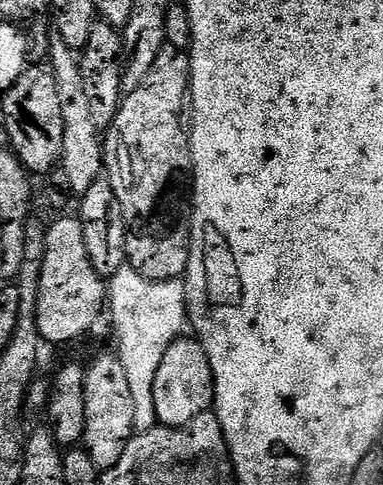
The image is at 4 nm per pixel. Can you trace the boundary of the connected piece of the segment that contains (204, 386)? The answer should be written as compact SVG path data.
M201 340L173 341L164 351L164 359L156 371L154 384L154 406L156 421L159 426L180 429L192 423L196 415L207 412L214 403L214 376L208 355L204 351Z

